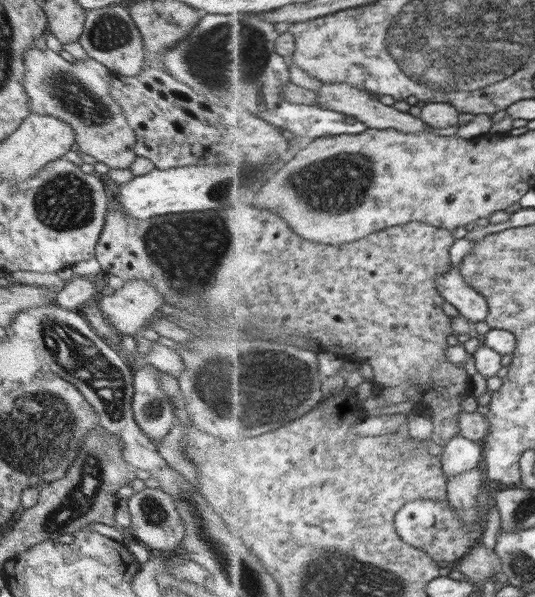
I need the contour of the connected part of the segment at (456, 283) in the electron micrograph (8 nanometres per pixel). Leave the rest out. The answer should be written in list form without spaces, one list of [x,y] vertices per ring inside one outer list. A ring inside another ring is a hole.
[[[460,265],[453,266],[447,273],[441,273],[437,281],[441,293],[448,305],[455,306],[462,317],[472,324],[487,321],[491,314],[488,298],[467,282],[461,272]]]

